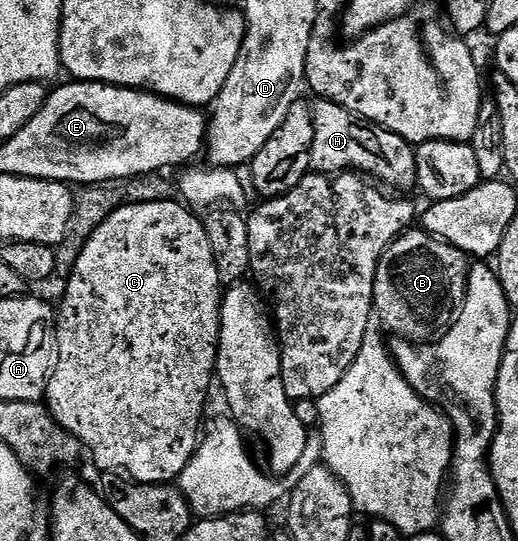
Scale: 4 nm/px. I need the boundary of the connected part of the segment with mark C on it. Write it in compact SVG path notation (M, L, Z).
M180 200L160 201L159 203L139 203L138 205L124 205L119 211L115 211L108 217L103 224L95 231L95 235L91 235L91 239L87 239L87 247L83 247L83 251L79 255L79 263L75 263L75 271L64 282L65 298L61 301L61 309L55 313L55 328L57 330L57 351L53 363L53 371L49 375L49 382L45 388L44 404L49 407L49 414L57 421L59 425L67 430L72 437L78 441L93 456L93 461L98 465L101 471L120 471L122 474L128 475L134 481L140 481L143 485L163 485L173 483L180 478L183 470L187 467L187 463L193 458L193 454L197 452L199 444L199 433L197 437L197 428L201 425L201 416L205 413L205 400L209 397L209 384L214 384L215 370L217 367L217 344L221 338L221 299L223 296L223 286L219 279L219 271L215 267L215 255L211 255L211 243L207 243L207 231L205 230L205 222L194 210L186 207Z

